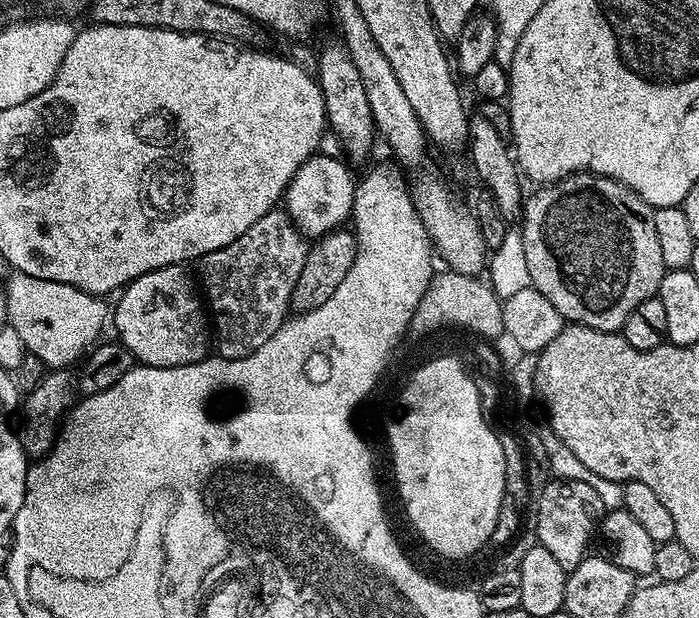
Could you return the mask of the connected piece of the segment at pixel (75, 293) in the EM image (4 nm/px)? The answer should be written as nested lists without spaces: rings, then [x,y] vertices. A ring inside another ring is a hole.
[[[13,271],[8,280],[8,324],[18,330],[25,349],[49,369],[64,370],[81,359],[97,343],[100,331],[110,320],[110,308],[98,296],[78,290],[69,284],[34,278]]]

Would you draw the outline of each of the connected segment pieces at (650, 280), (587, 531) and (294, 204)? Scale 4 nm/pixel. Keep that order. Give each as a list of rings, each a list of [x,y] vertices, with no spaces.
[[[576,172],[573,176],[564,176],[560,180],[554,180],[550,184],[537,187],[537,189],[537,192],[533,196],[529,195],[522,205],[524,225],[519,225],[518,228],[522,246],[526,246],[526,270],[530,270],[532,287],[546,297],[565,321],[572,324],[585,324],[588,328],[603,332],[620,332],[626,318],[630,318],[634,306],[657,295],[662,286],[662,278],[666,269],[662,262],[662,249],[658,242],[658,234],[654,230],[654,218],[652,217],[654,209],[622,182],[618,182],[610,176],[595,176],[593,172]]]
[[[549,479],[541,490],[541,496],[535,501],[536,523],[534,529],[540,545],[550,550],[550,555],[570,573],[589,555],[588,543],[592,540],[592,531],[597,531],[598,521],[605,511],[602,498],[586,482]]]
[[[323,154],[312,156],[296,171],[284,192],[283,207],[306,238],[319,238],[335,232],[351,217],[357,181],[352,180],[353,169],[343,159],[340,160]]]

